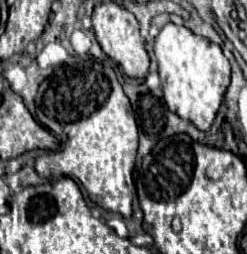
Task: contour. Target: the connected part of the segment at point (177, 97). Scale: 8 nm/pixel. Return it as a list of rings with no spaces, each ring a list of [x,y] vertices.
[[[169,22],[155,38],[155,56],[159,62],[159,78],[167,108],[179,118],[189,120],[201,132],[207,132],[215,122],[215,114],[231,78],[231,66],[221,48],[201,36],[195,36],[185,26]]]

